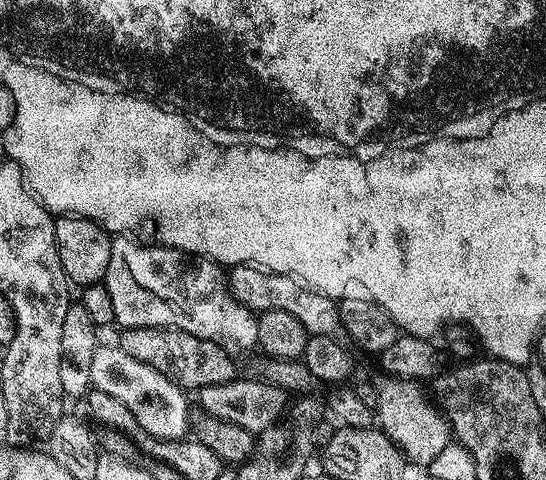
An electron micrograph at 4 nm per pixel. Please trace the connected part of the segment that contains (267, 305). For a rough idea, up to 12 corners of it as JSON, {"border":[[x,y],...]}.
{"border":[[237,265],[235,298],[289,311],[310,336],[347,337],[338,304],[294,277]]}

